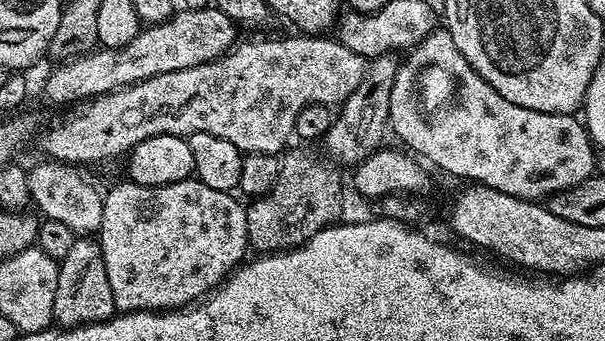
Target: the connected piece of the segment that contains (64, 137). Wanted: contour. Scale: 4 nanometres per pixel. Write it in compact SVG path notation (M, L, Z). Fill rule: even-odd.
M326 35L297 36L282 37L279 41L243 40L215 61L161 73L149 77L147 81L138 81L135 85L127 85L112 93L87 100L79 108L83 108L79 113L64 118L59 125L54 125L47 131L46 138L42 141L46 148L45 156L57 162L81 163L86 166L93 161L110 161L118 156L121 158L144 139L169 133L187 139L193 133L220 135L220 139L228 139L228 143L241 149L243 154L281 154L294 137L296 115L300 115L300 111L312 103L341 106L366 78L368 64L367 58L356 55L356 51L348 51L348 47L344 47L337 39L329 41L329 36Z

